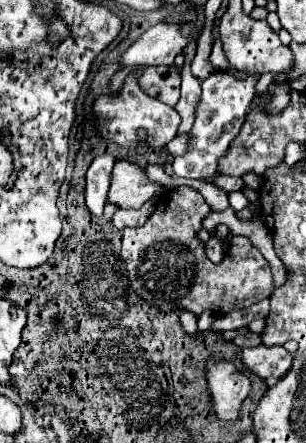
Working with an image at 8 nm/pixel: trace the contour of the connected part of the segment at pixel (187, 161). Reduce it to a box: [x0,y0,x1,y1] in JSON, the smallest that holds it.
[173,72,259,178]

